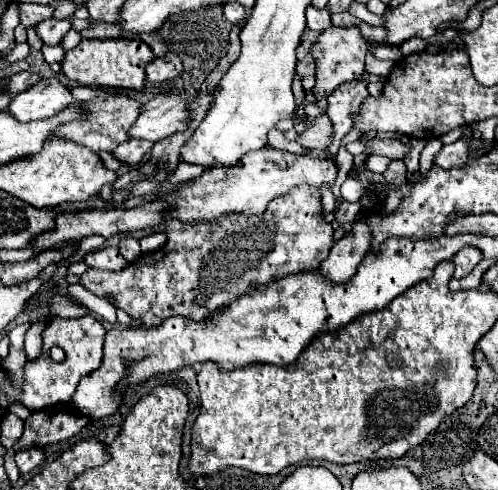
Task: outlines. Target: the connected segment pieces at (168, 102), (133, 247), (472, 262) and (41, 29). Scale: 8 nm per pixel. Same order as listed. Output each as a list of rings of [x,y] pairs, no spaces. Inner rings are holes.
[[[158,94],[142,104],[136,124],[130,128],[130,138],[158,142],[188,128],[188,100],[180,94]]]
[[[132,236],[122,238],[120,244],[118,244],[118,248],[120,248],[120,252],[122,252],[130,262],[134,262],[134,260],[140,256],[140,244],[138,244],[138,240],[132,238]]]
[[[474,246],[462,248],[462,250],[452,258],[452,262],[454,262],[454,266],[456,266],[454,278],[464,278],[464,276],[468,276],[468,274],[472,272],[472,268],[474,268],[480,260],[482,260],[482,252],[480,252],[478,248],[474,248]]]
[[[48,18],[36,26],[36,34],[46,46],[56,46],[68,30],[70,30],[70,20],[58,20],[58,18]]]

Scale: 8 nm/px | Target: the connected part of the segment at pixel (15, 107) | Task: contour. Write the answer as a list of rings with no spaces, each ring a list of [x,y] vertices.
[[[48,78],[28,88],[28,92],[16,96],[10,102],[8,110],[16,120],[32,122],[32,120],[50,118],[56,112],[64,110],[68,104],[72,104],[70,88],[60,84],[58,78]]]

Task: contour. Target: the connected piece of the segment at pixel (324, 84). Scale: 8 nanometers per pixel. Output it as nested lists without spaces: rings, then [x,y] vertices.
[[[350,26],[350,28],[324,30],[310,52],[316,60],[316,86],[312,88],[312,94],[314,94],[314,104],[318,104],[322,98],[332,94],[332,90],[338,88],[338,84],[344,84],[348,80],[356,80],[358,76],[362,76],[364,56],[368,48],[360,30],[356,26]]]

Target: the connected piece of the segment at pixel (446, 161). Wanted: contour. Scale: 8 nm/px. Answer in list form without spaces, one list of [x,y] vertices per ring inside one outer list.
[[[472,132],[464,134],[464,138],[460,138],[458,142],[444,144],[442,150],[436,154],[434,164],[440,166],[440,168],[444,168],[444,170],[450,170],[450,168],[462,168],[462,166],[468,162],[470,136],[472,136]]]

